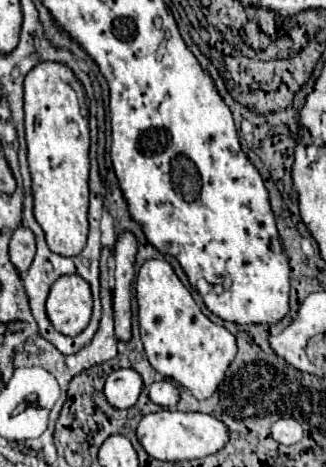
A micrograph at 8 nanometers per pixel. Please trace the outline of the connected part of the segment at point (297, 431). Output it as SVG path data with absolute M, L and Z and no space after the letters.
M280 419L272 425L272 437L282 441L282 445L294 445L304 437L304 429L294 419Z

